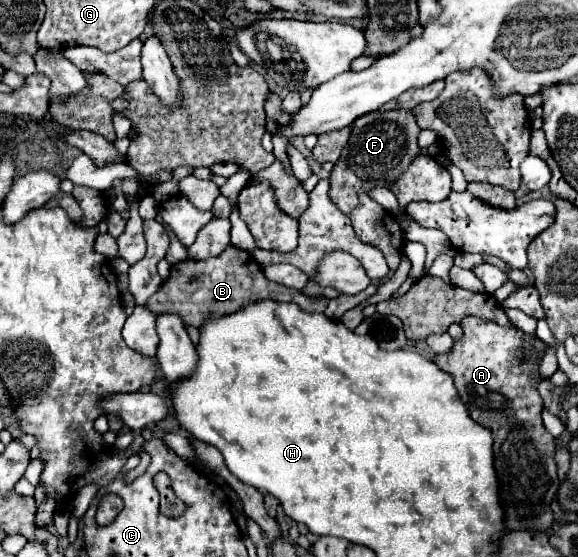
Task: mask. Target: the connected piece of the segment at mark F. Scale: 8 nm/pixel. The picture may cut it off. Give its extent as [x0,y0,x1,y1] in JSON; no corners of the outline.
[330,108,420,272]

